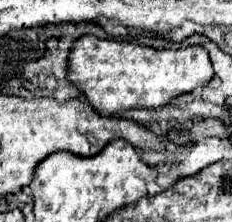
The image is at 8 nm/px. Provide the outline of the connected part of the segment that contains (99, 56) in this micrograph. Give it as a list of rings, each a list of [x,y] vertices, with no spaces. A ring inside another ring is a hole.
[[[94,34],[80,36],[68,54],[68,82],[86,94],[88,102],[102,114],[116,114],[130,108],[158,108],[176,96],[206,86],[214,78],[204,46],[178,50],[154,50],[134,42],[102,40]]]

